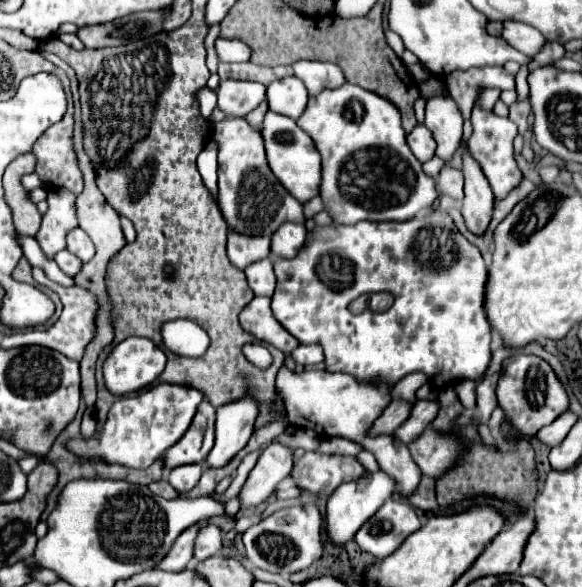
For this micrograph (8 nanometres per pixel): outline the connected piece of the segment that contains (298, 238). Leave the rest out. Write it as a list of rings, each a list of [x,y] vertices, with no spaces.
[[[285,222],[277,229],[271,238],[271,252],[273,256],[281,256],[281,258],[293,258],[299,248],[303,246],[307,236],[307,230],[303,224],[293,224],[293,222]]]

